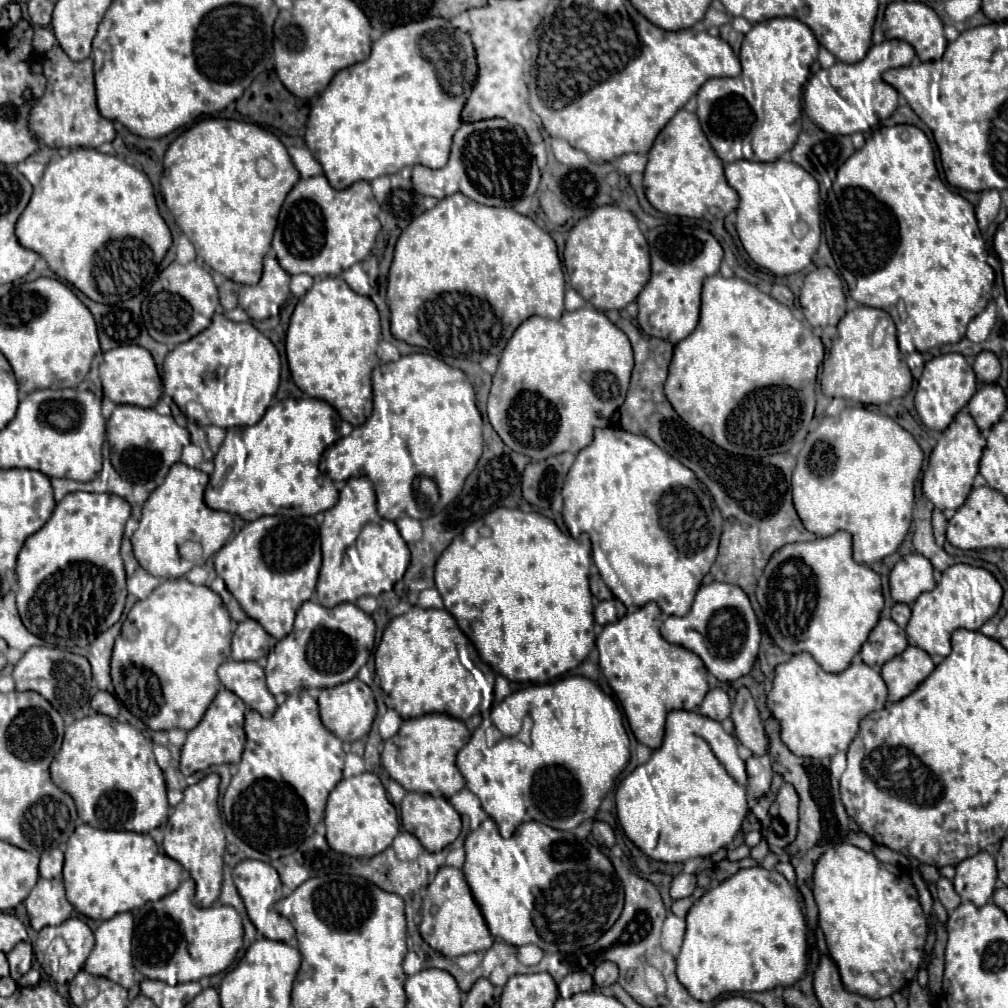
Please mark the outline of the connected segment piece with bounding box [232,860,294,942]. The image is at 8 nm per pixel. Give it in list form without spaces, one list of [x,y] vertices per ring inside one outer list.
[[[242,860],[242,862],[236,864],[236,868],[232,870],[232,878],[234,878],[234,884],[236,884],[236,888],[238,888],[238,894],[240,894],[242,900],[244,900],[246,912],[248,912],[252,924],[256,926],[256,930],[258,930],[260,934],[264,934],[264,936],[270,938],[270,940],[280,940],[280,942],[288,942],[290,938],[294,938],[294,928],[292,928],[292,924],[274,910],[276,900],[280,899],[278,890],[280,890],[282,883],[278,872],[276,872],[270,864],[260,862],[260,860]]]

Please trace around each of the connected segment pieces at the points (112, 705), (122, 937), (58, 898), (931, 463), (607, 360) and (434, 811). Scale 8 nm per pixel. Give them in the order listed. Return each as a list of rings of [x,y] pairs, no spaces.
[[[98,692],[98,694],[92,698],[90,706],[92,706],[96,712],[100,712],[100,714],[106,714],[106,716],[112,716],[112,718],[118,716],[118,700],[116,700],[110,692]]]
[[[130,912],[116,914],[114,918],[102,922],[96,936],[96,946],[88,956],[84,970],[94,976],[104,976],[124,988],[132,988],[134,982],[134,962],[132,962],[132,934],[134,918]]]
[[[40,878],[24,900],[24,904],[34,930],[62,924],[72,914],[72,904],[64,896],[62,880]]]
[[[960,410],[952,424],[942,432],[938,444],[934,446],[930,460],[928,460],[928,468],[922,474],[922,490],[924,496],[938,508],[938,510],[958,510],[966,496],[972,490],[972,480],[978,474],[978,462],[984,450],[984,436],[980,434],[980,430],[976,428],[972,416],[968,416],[966,410]]]
[[[584,306],[564,312],[558,320],[530,316],[516,328],[500,356],[488,396],[488,420],[508,448],[532,460],[546,460],[562,452],[578,454],[592,442],[594,430],[608,426],[612,414],[622,406],[632,368],[634,358],[628,336],[602,310]]]
[[[408,792],[400,804],[400,812],[404,830],[414,834],[428,852],[440,852],[462,830],[460,814],[446,798]]]

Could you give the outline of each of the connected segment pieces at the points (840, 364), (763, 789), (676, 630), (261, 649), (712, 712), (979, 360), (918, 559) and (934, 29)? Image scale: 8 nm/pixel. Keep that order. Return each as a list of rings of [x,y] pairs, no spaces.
[[[860,306],[856,310],[846,312],[846,316],[838,322],[838,340],[834,342],[828,358],[822,364],[822,392],[826,396],[838,396],[846,400],[854,400],[860,404],[886,404],[892,398],[902,398],[912,386],[912,374],[906,366],[904,354],[896,344],[896,326],[888,312],[872,310]]]
[[[768,753],[764,756],[751,756],[746,760],[748,786],[746,792],[750,798],[762,798],[770,792],[772,784],[772,768]]]
[[[712,582],[708,586],[702,586],[696,592],[692,610],[686,616],[669,616],[665,620],[662,626],[662,636],[668,642],[678,644],[698,654],[708,672],[721,682],[738,680],[752,670],[756,656],[758,656],[760,638],[762,638],[758,622],[756,622],[756,614],[744,590],[738,586],[724,584],[724,582]]]
[[[248,618],[238,624],[232,636],[232,658],[234,660],[258,660],[266,656],[275,644],[275,639],[266,634],[264,628],[256,620]]]
[[[712,688],[706,694],[704,702],[700,704],[700,714],[722,722],[724,718],[730,716],[730,706],[732,706],[732,702],[730,702],[728,694],[724,690],[720,690],[720,688]]]
[[[980,352],[974,360],[973,370],[980,384],[992,384],[1000,376],[1000,362],[992,352]]]
[[[906,554],[890,572],[890,596],[894,602],[910,604],[922,592],[934,588],[932,564],[922,554]]]
[[[890,2],[884,12],[884,20],[886,20],[886,38],[906,40],[908,44],[914,46],[920,60],[940,60],[942,58],[948,40],[944,38],[942,20],[930,6],[922,2]]]

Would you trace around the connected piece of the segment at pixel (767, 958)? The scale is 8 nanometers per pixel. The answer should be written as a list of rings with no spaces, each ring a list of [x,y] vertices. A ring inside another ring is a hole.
[[[762,866],[742,868],[710,888],[688,910],[686,938],[676,958],[676,974],[690,996],[700,1002],[716,1000],[728,992],[764,992],[776,986],[790,986],[804,976],[806,948],[806,922],[794,886],[776,870],[766,870]]]

